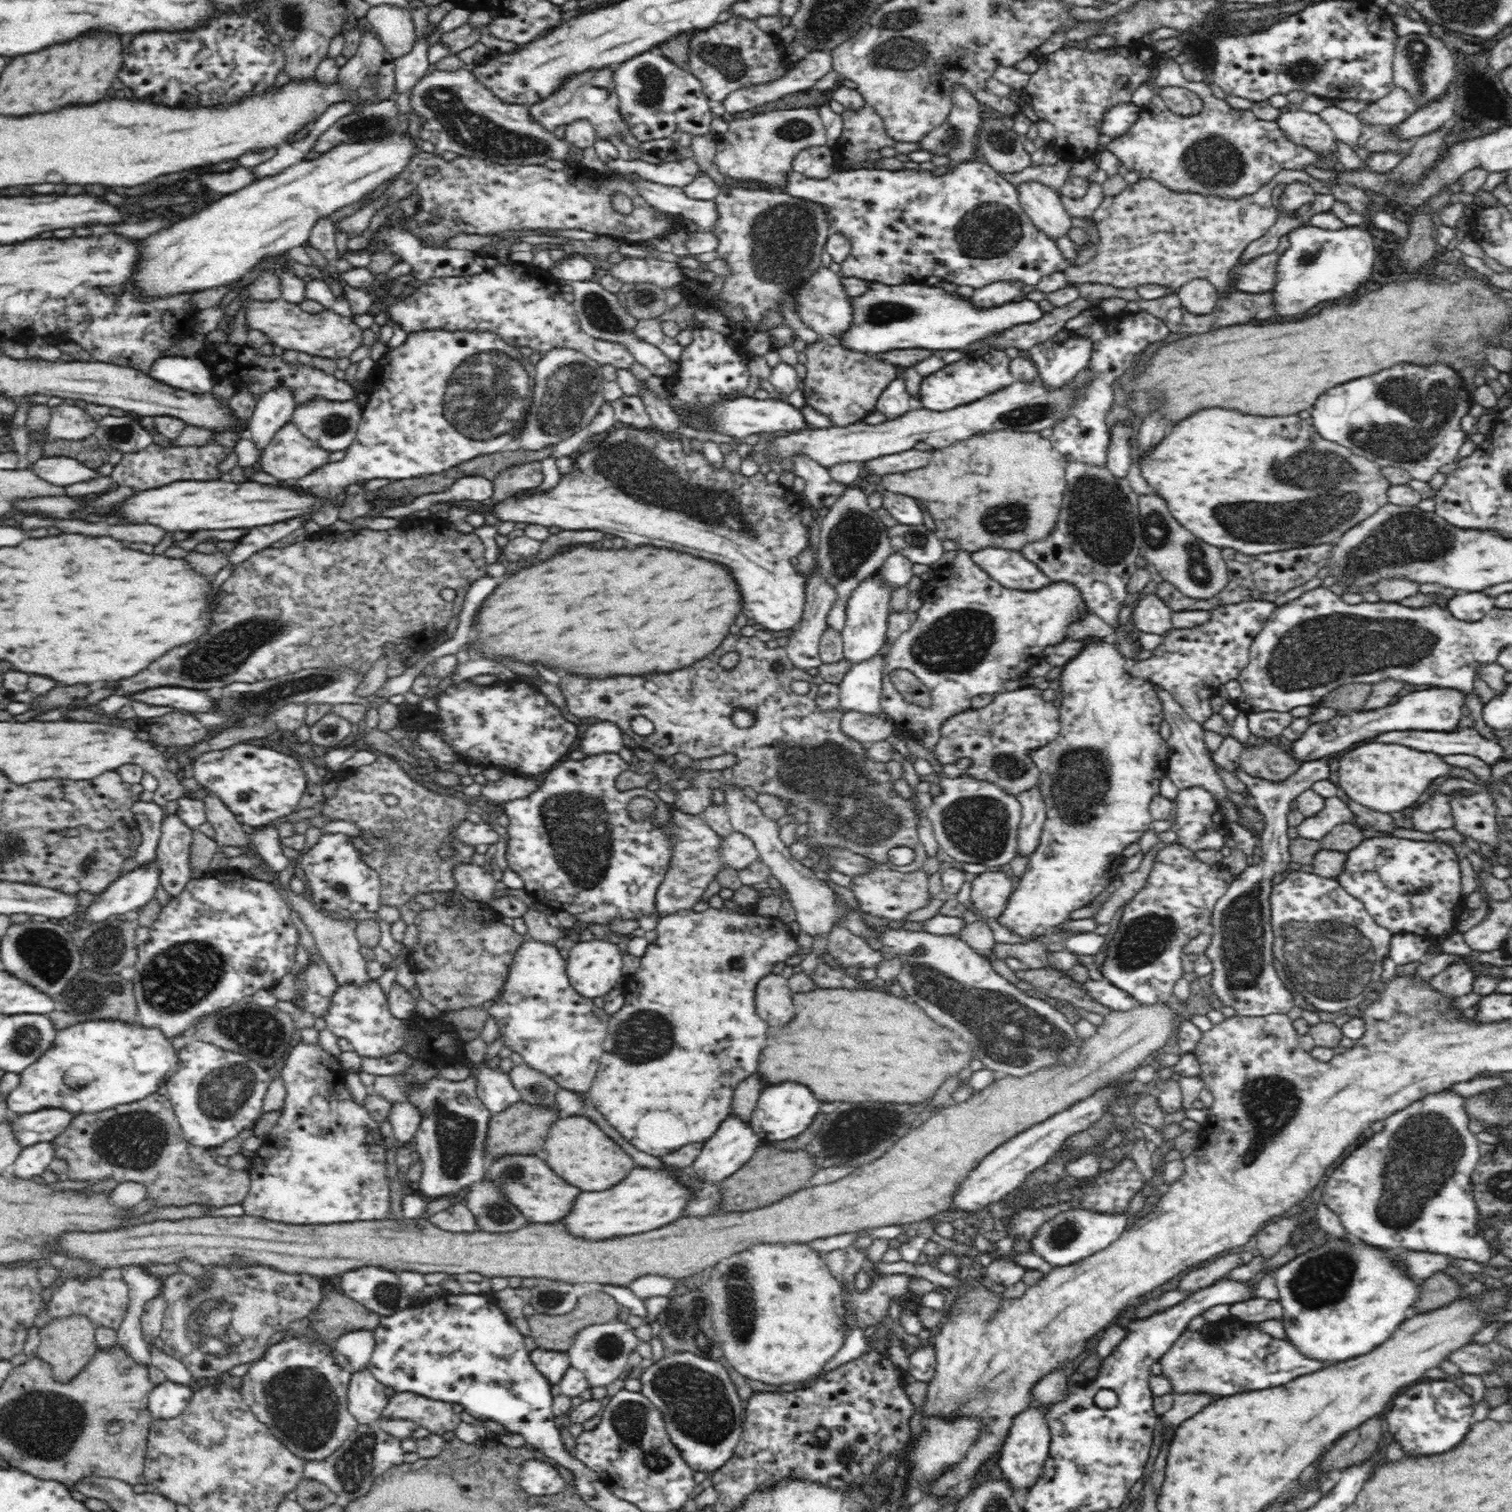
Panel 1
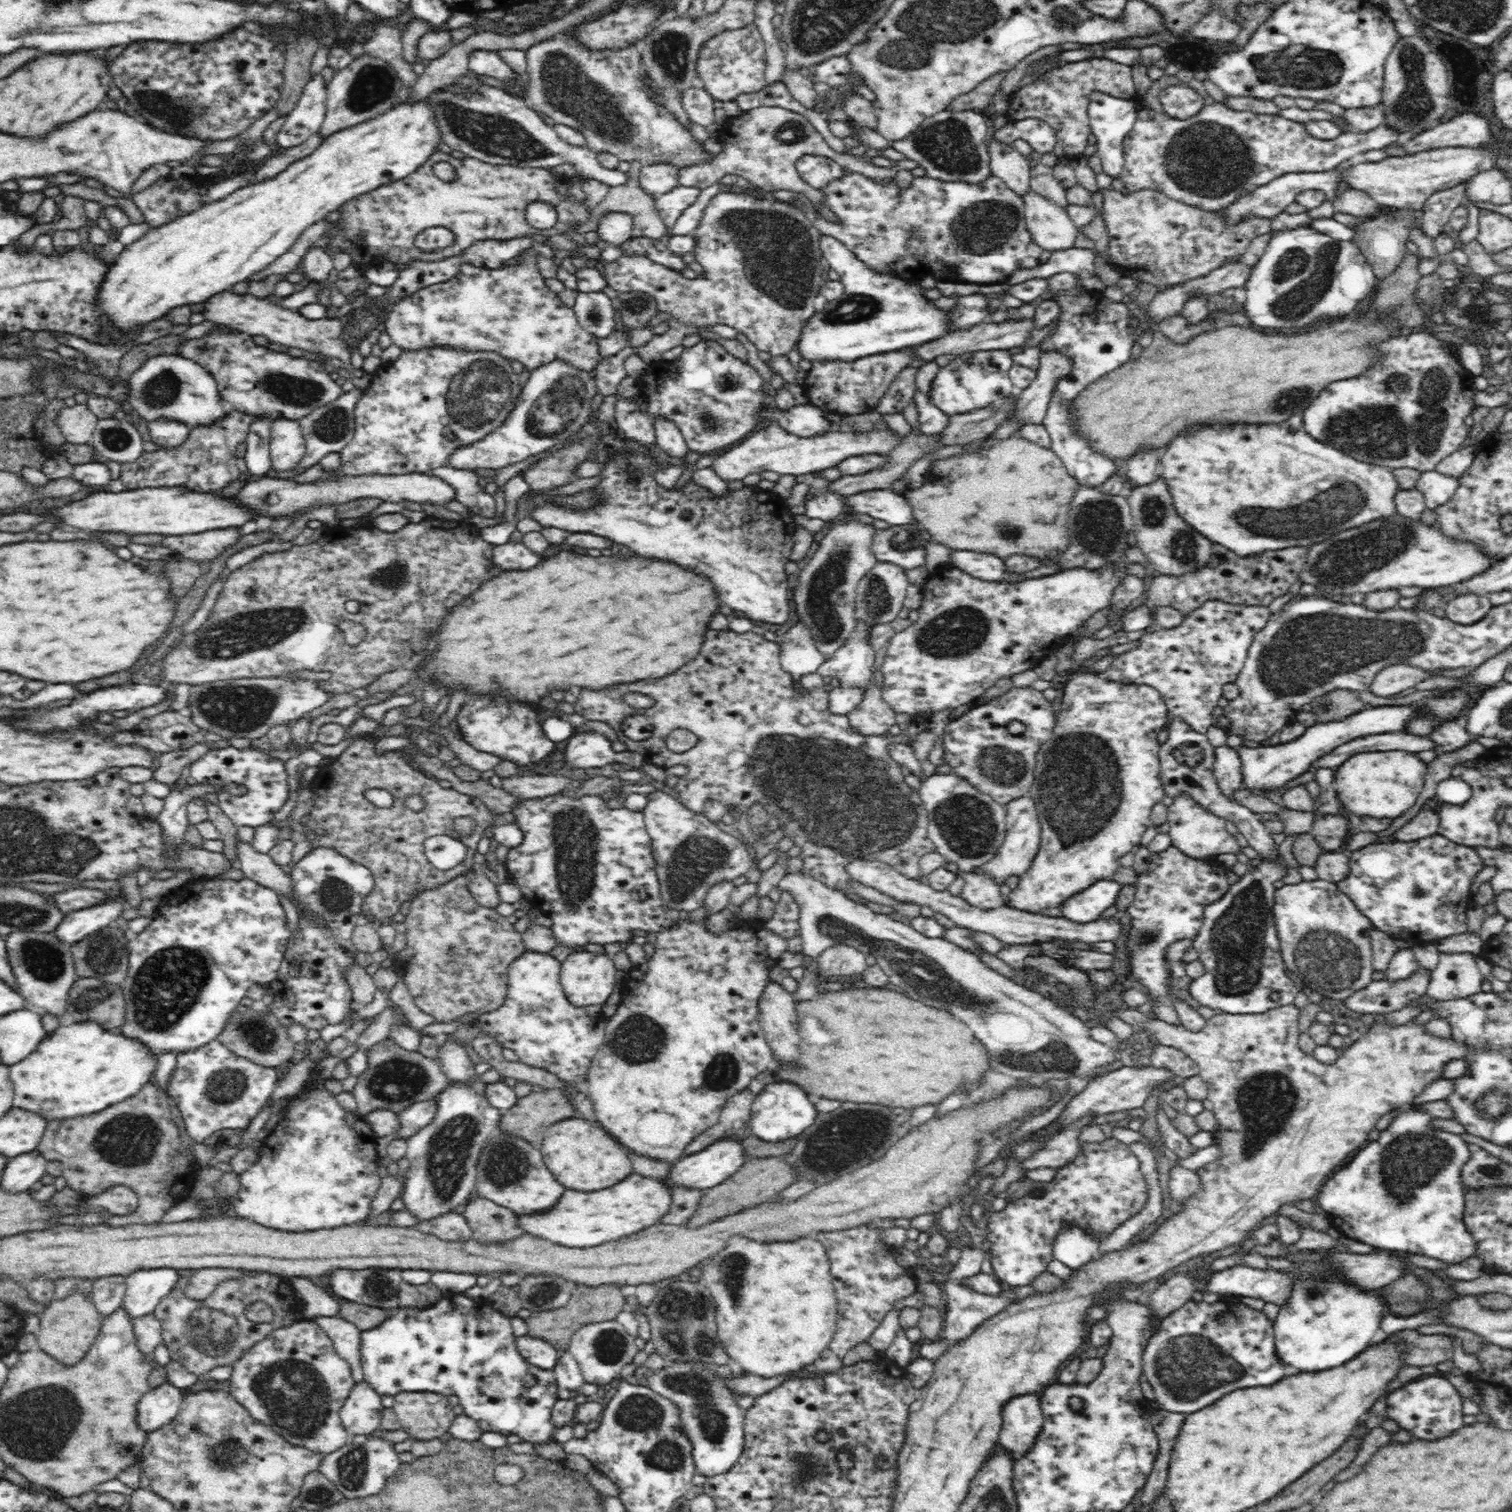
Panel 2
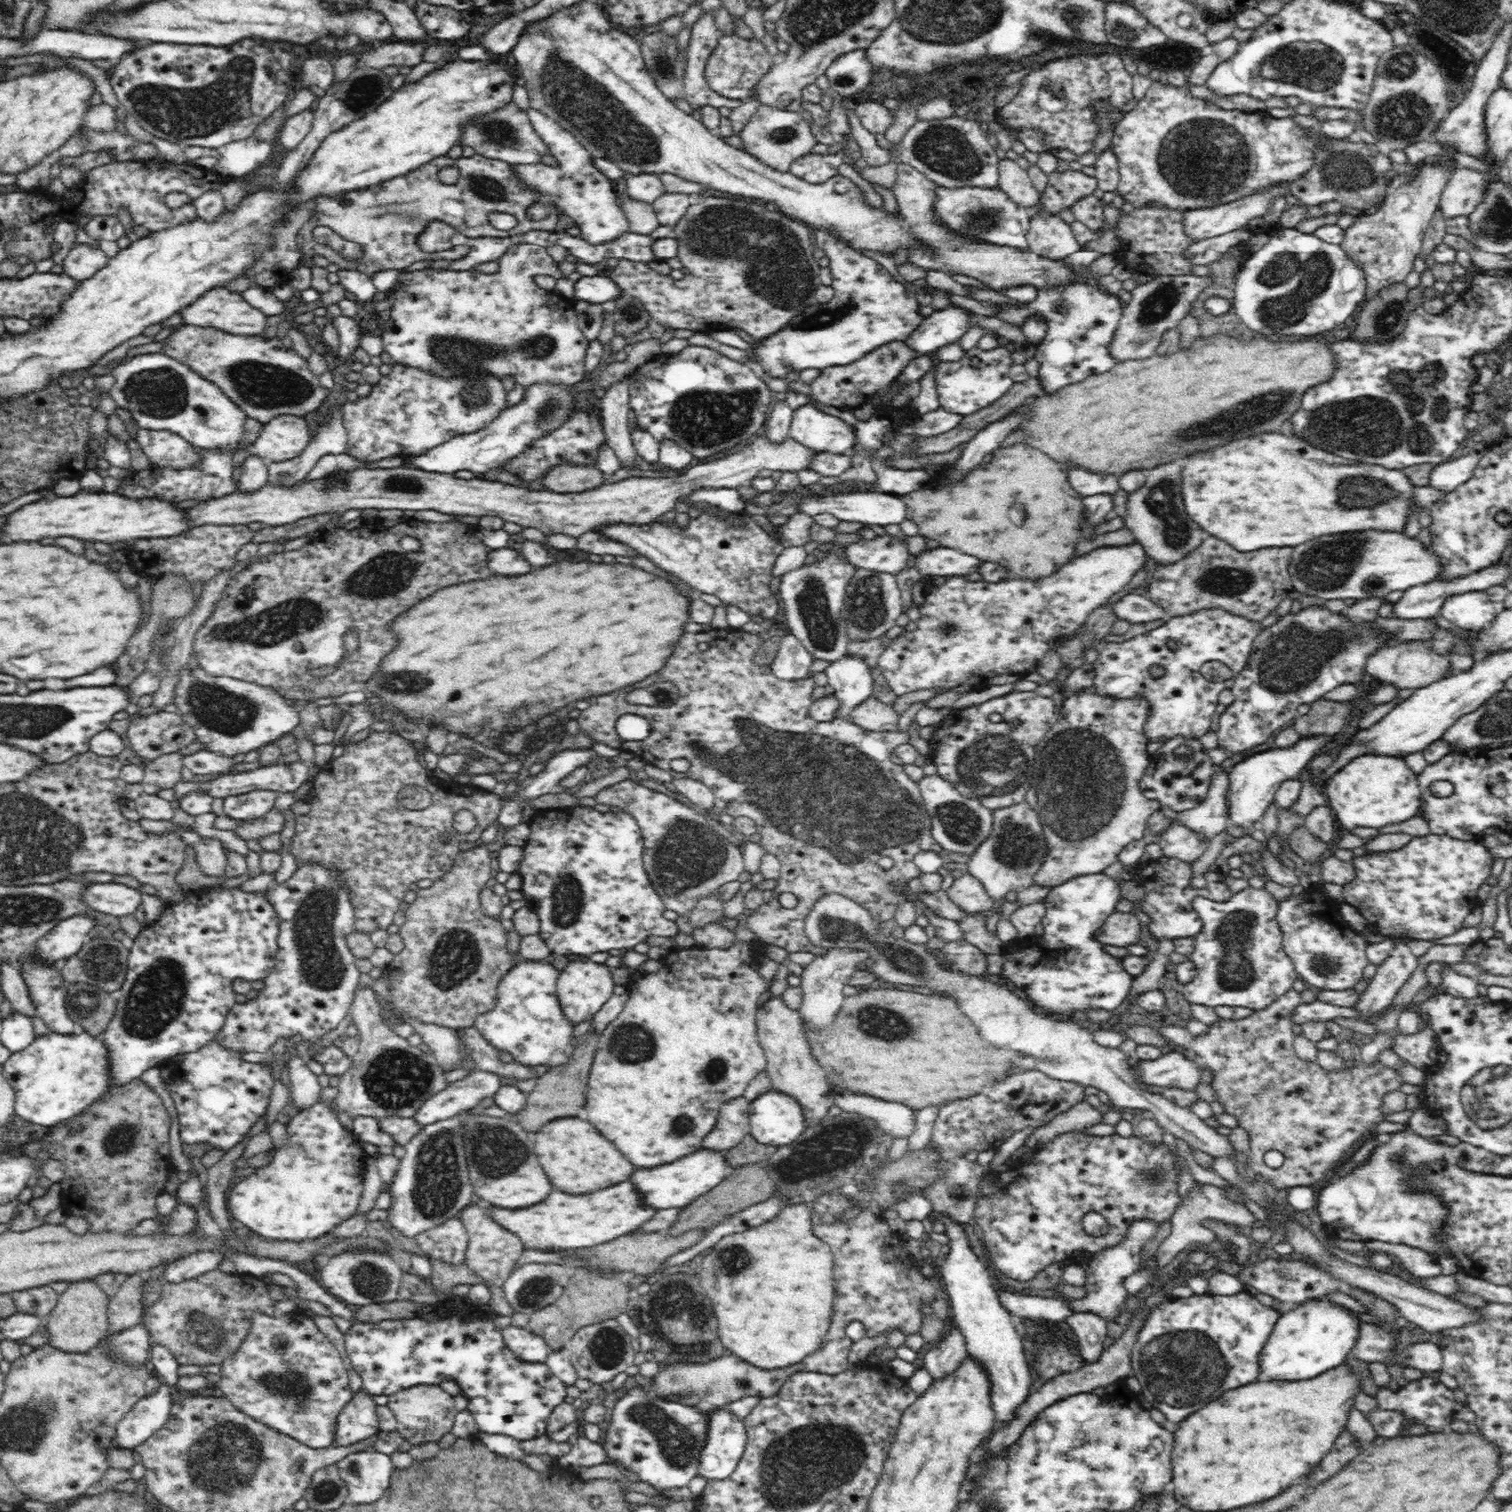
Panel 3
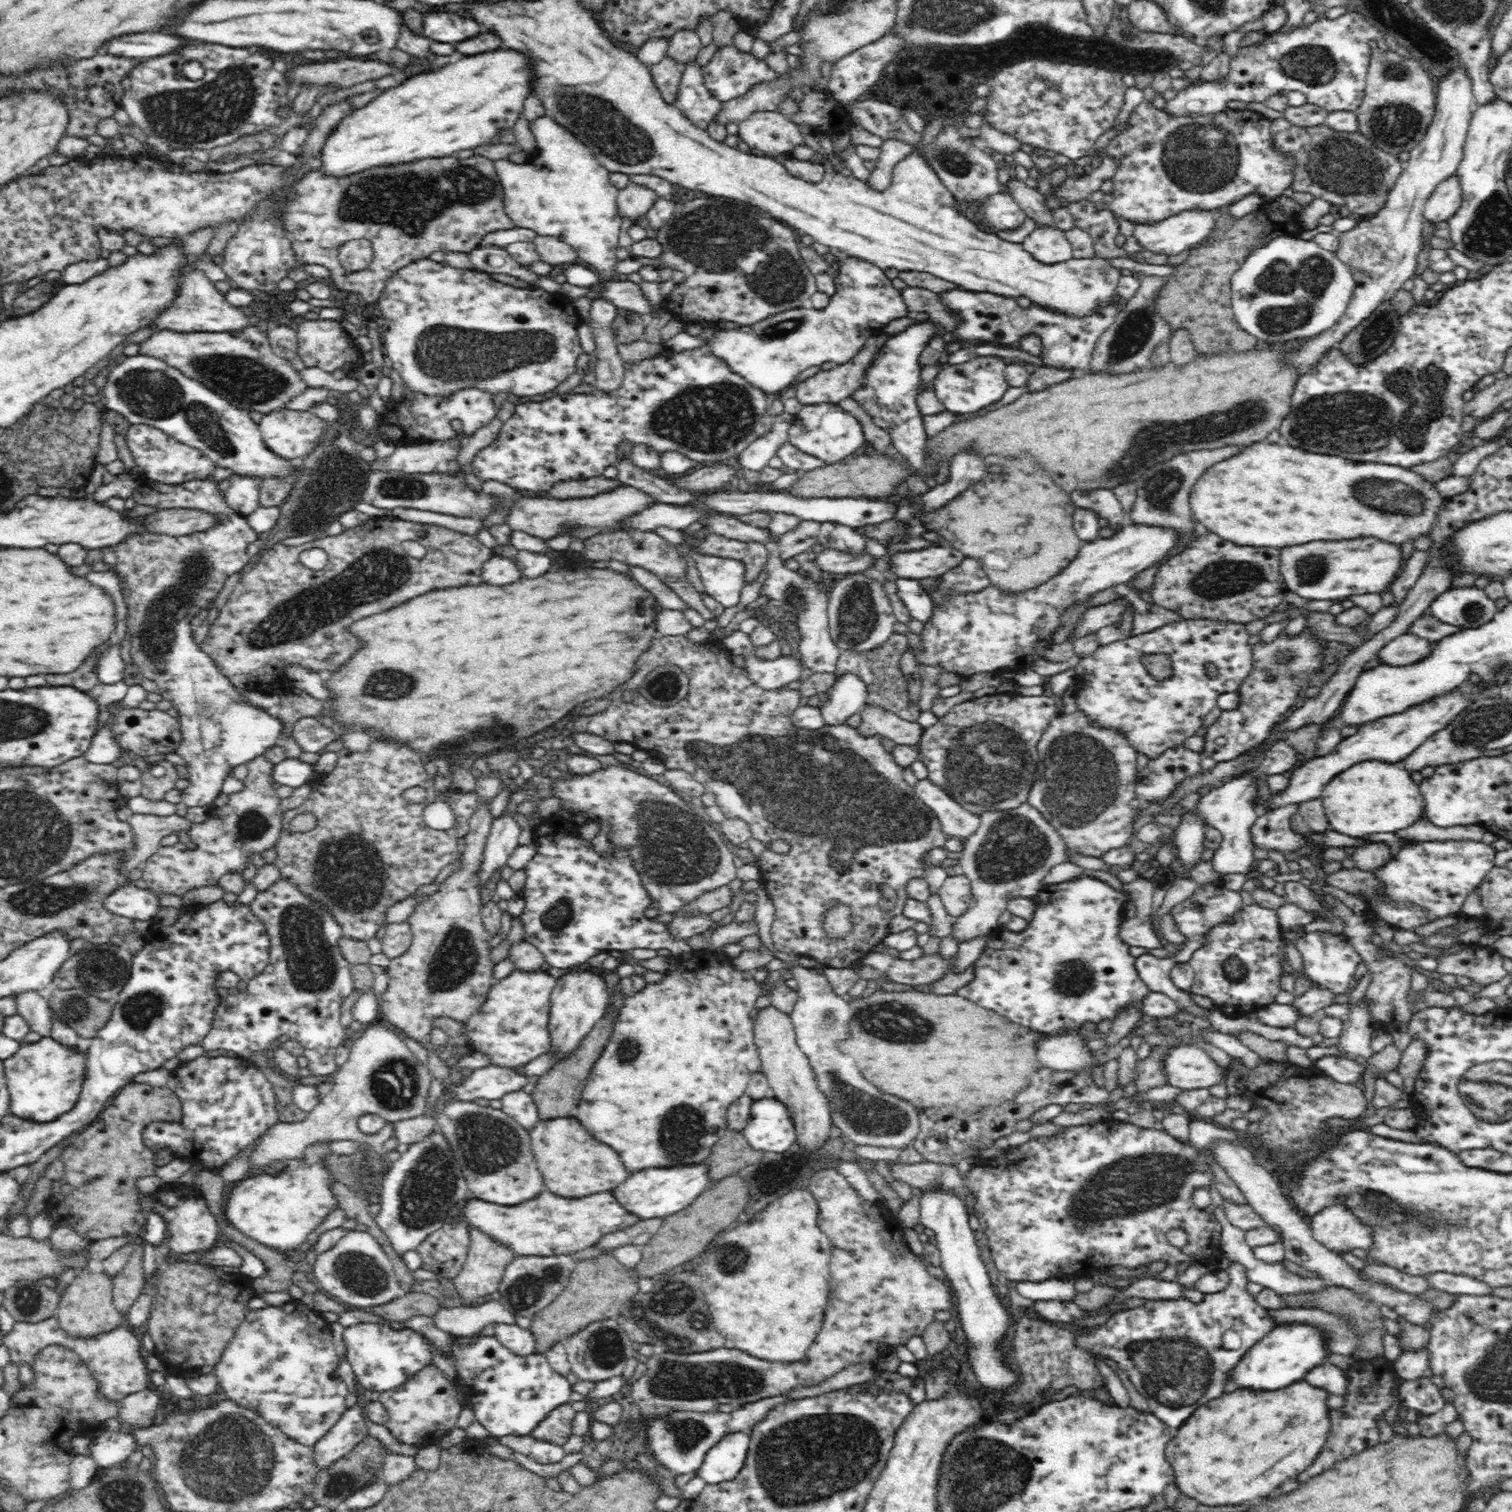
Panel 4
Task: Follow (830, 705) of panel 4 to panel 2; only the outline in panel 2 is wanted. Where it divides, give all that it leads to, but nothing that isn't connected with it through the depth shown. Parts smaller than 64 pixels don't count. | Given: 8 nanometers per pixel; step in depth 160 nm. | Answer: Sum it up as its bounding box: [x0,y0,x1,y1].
[816,622,874,692]

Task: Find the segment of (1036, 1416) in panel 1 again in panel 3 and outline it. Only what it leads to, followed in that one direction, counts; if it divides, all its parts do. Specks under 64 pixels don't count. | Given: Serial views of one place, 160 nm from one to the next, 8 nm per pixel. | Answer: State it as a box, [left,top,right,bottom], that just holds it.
[923,1210,1032,1422]

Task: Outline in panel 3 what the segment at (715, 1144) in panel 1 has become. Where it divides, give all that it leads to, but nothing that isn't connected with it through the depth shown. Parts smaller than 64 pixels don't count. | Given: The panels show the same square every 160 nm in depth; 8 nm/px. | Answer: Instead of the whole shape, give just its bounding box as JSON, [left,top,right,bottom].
[632,1149,733,1210]

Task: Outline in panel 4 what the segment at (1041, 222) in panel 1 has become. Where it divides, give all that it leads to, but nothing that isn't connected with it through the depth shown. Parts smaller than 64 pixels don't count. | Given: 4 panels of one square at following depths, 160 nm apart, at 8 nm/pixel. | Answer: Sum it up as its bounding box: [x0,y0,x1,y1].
[1021,226,1072,265]

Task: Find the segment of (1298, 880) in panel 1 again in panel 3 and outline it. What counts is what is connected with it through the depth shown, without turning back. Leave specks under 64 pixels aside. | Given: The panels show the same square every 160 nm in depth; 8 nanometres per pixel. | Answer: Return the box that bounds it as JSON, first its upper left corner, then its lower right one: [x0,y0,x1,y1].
[1277,892,1369,995]

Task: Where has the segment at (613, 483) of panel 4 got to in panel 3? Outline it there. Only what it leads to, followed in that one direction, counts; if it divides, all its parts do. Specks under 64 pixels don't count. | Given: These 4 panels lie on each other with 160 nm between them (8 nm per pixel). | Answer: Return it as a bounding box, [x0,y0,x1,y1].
[537,463,605,494]

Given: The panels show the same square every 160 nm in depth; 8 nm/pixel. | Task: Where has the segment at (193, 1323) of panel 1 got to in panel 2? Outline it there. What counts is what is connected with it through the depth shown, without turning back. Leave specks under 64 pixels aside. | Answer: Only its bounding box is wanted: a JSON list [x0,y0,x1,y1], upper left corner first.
[153,1273,298,1378]

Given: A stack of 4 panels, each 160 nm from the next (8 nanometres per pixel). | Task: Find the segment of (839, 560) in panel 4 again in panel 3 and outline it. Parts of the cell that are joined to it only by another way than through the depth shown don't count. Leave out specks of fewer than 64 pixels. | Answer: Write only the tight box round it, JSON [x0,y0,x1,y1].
[845,536,908,574]

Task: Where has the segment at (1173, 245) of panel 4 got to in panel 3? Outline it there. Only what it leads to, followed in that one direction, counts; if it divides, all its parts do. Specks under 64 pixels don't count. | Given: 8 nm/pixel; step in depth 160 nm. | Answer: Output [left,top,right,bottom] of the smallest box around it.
[1182,183,1290,242]

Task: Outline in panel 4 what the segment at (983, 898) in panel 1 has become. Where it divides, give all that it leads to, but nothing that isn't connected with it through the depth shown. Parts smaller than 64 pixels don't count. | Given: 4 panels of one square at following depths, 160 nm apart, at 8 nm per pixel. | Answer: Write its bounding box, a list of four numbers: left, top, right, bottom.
[937,875,972,916]

